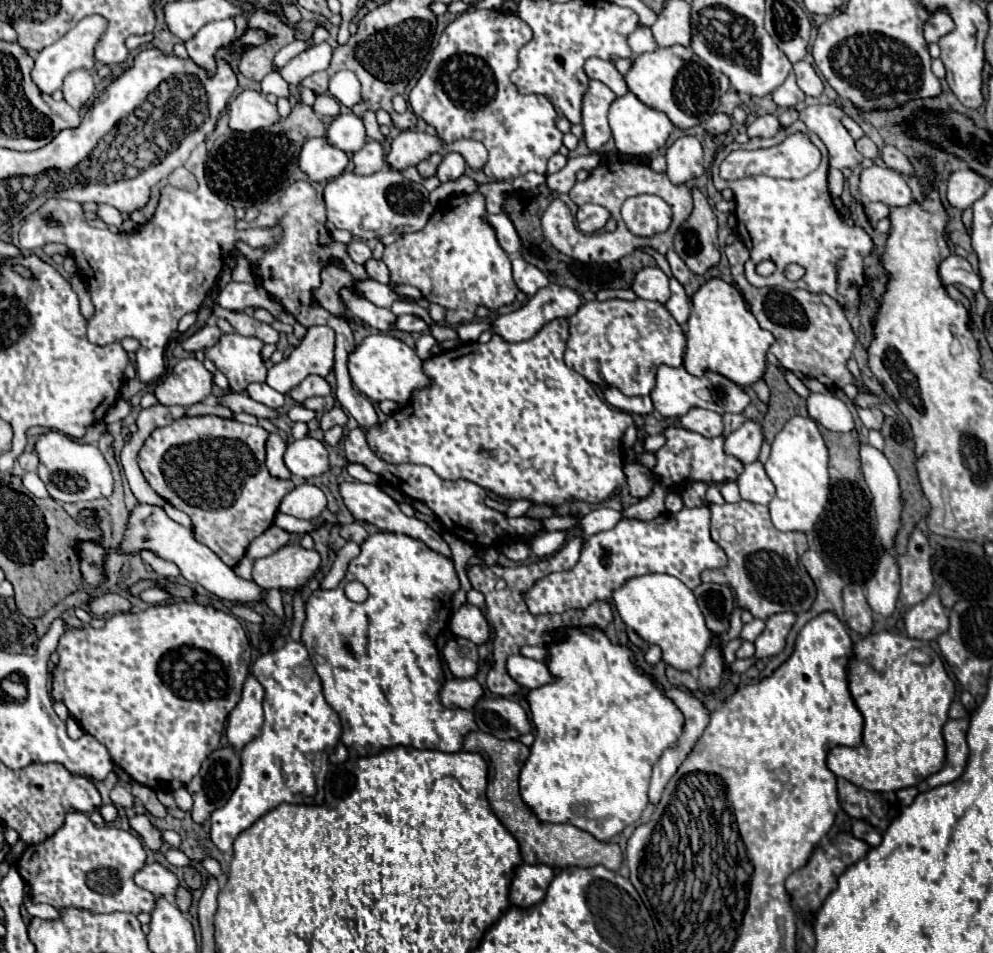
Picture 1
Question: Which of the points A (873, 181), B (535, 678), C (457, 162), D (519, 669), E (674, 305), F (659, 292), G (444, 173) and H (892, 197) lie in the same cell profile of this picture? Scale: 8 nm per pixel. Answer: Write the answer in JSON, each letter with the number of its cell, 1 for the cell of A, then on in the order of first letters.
{"A":1,"B":2,"C":3,"D":2,"E":4,"F":5,"G":3,"H":1}

